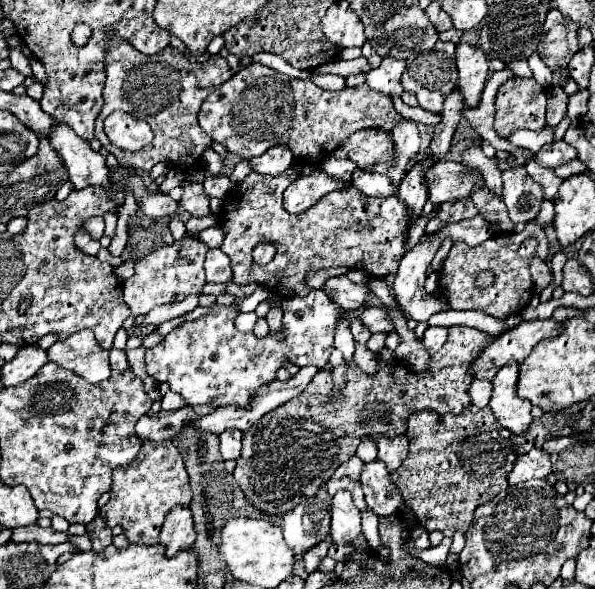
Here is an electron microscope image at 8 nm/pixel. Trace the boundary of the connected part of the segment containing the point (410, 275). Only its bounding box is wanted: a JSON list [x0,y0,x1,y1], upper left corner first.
[393,234,451,322]

